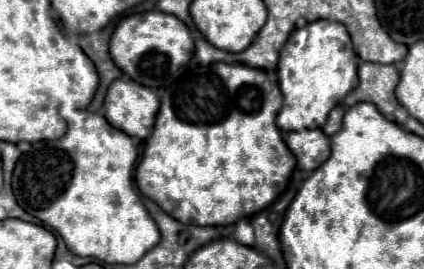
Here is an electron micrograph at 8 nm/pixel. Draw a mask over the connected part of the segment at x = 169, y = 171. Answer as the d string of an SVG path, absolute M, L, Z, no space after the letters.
M219 62L211 70L219 78L209 72L201 82L187 80L163 94L155 128L145 141L145 154L134 171L135 185L143 196L157 202L171 218L197 226L225 226L257 214L279 196L295 169L295 156L287 150L275 126L275 116L283 106L279 86L261 70L243 64Z

